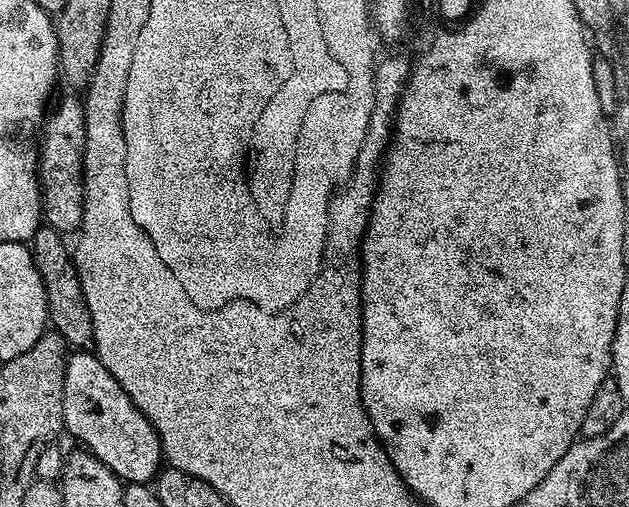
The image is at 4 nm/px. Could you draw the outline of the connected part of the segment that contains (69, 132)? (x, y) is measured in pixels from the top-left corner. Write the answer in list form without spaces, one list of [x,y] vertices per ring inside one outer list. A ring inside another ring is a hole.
[[[78,97],[75,98],[63,98],[50,107],[41,131],[39,147],[39,184],[43,191],[43,218],[46,225],[64,236],[74,235],[83,223],[85,112],[82,101]]]

